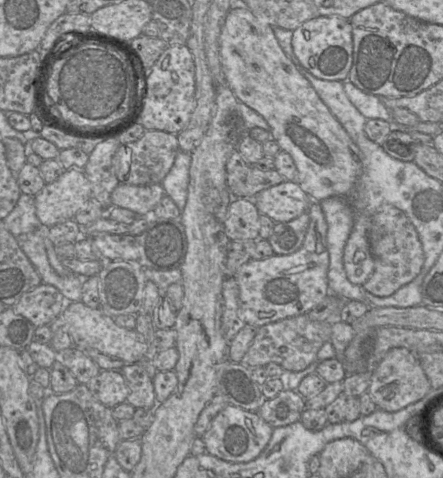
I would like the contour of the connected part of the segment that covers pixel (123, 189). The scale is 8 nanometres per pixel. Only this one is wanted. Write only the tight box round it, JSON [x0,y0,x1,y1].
[111,183,164,216]

